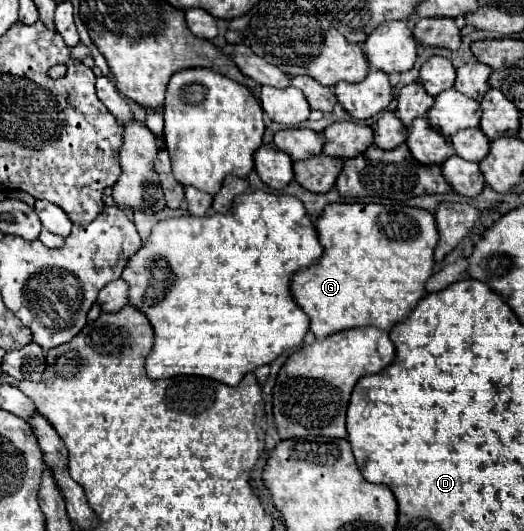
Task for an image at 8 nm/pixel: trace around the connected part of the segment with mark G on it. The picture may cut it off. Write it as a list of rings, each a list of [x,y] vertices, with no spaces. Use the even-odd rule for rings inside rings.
[[[330,203],[324,207],[322,215],[316,219],[316,233],[320,239],[320,245],[324,247],[322,257],[314,263],[308,265],[300,271],[296,271],[296,275],[290,281],[290,293],[294,297],[294,301],[298,303],[298,307],[302,311],[306,311],[306,315],[310,317],[310,331],[316,337],[328,337],[332,333],[338,333],[342,329],[350,329],[350,327],[368,327],[368,325],[376,325],[378,329],[388,331],[394,323],[400,323],[404,317],[408,317],[408,313],[418,305],[418,301],[426,295],[424,291],[424,283],[428,281],[428,277],[432,275],[432,267],[434,267],[434,247],[438,243],[438,231],[436,231],[436,221],[434,215],[422,209],[414,209],[414,207],[406,207],[406,205],[364,205],[364,203]]]

